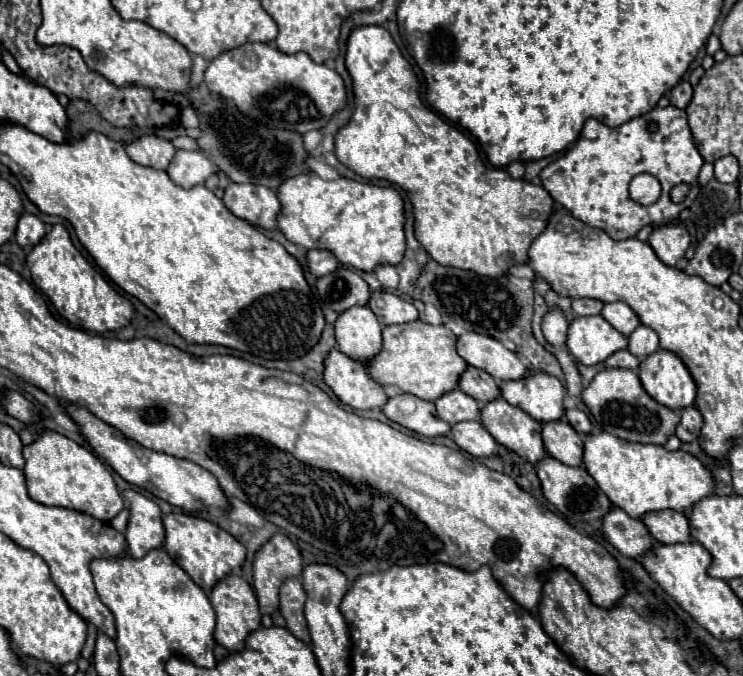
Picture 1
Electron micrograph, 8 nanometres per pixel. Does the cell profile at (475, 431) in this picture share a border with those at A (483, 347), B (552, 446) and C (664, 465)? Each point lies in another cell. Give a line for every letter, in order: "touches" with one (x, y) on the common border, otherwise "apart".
A: apart
B: apart
C: apart

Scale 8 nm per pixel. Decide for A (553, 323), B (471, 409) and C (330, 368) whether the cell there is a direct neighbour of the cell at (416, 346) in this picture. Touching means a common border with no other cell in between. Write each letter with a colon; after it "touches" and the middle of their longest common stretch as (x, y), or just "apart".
A: apart
B: touches (443, 393)
C: touches (373, 378)

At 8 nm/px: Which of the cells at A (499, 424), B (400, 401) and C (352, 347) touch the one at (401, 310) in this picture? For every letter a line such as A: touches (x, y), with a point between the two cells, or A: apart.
A: apart
B: apart
C: touches (375, 315)

